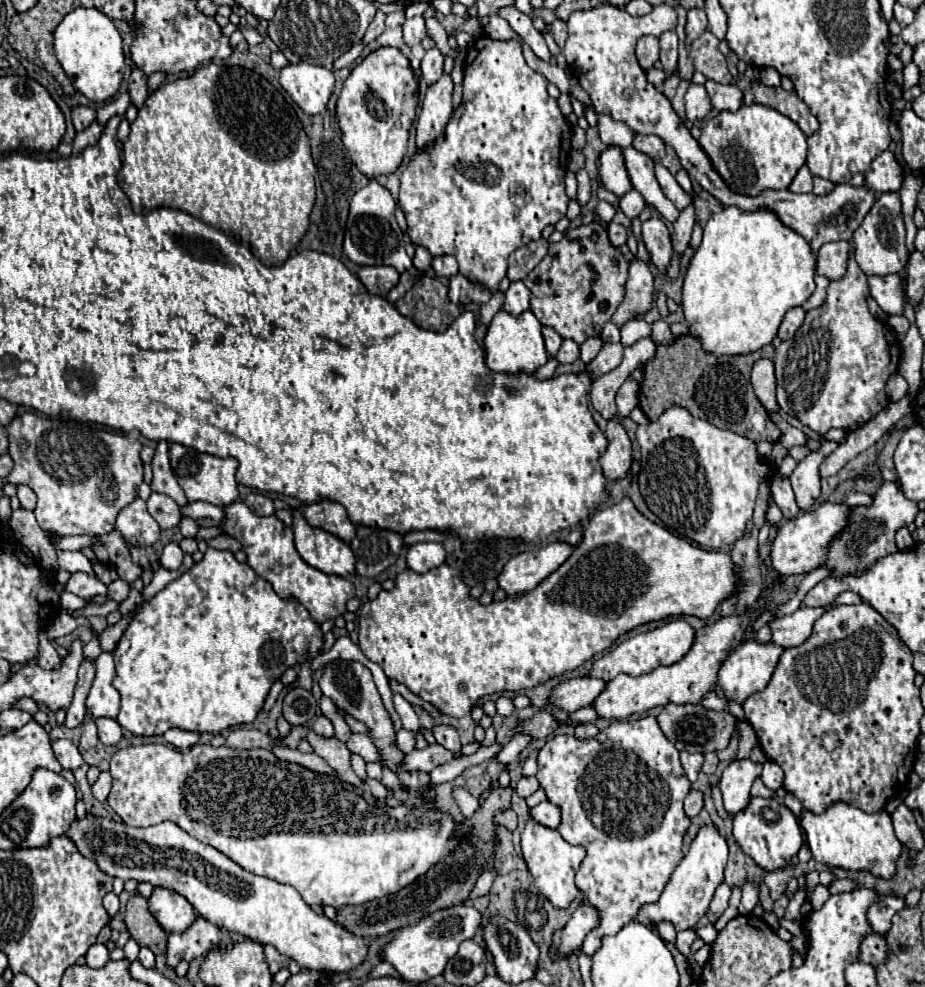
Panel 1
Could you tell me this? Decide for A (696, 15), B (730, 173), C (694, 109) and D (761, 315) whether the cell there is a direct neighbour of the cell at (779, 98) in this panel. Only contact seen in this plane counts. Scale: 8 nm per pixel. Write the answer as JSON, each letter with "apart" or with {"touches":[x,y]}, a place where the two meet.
{"A":"apart","B":{"touches":[781,114]},"C":"apart","D":"apart"}

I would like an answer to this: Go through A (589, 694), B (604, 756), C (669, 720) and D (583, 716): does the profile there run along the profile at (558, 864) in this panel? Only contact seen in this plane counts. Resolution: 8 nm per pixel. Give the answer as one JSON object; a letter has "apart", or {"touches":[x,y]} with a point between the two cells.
{"A":"apart","B":{"touches":[581,861]},"C":"apart","D":"apart"}

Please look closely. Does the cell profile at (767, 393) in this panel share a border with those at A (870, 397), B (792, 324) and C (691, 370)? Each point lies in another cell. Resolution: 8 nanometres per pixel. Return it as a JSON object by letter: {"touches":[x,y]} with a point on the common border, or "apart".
{"A":{"touches":[775,384]},"B":"apart","C":{"touches":[751,383]}}

